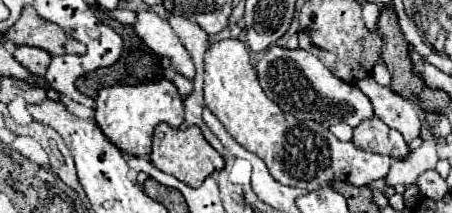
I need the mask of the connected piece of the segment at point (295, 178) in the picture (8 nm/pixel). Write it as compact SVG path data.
M237 38L215 40L209 44L209 50L205 52L205 106L221 120L221 124L227 128L227 132L243 148L247 148L249 152L263 158L271 176L285 186L317 190L321 186L329 186L333 180L345 180L345 182L351 182L355 186L365 186L377 178L385 178L389 172L391 156L359 150L353 146L353 142L339 142L329 132L329 128L325 128L323 124L317 124L313 120L301 124L299 120L295 120L295 116L281 112L281 108L273 100L269 100L265 96L265 92L261 90L257 74L249 64L247 46Z

